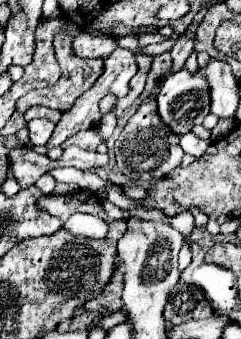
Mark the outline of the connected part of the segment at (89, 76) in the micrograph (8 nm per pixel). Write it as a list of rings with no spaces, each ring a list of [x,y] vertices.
[[[66,20],[66,32],[58,32],[58,36],[54,40],[56,58],[62,58],[62,78],[58,78],[58,82],[54,86],[50,86],[48,90],[32,90],[26,96],[22,96],[16,102],[16,110],[20,114],[24,114],[30,106],[36,106],[36,104],[48,106],[48,108],[56,108],[60,112],[66,112],[66,110],[70,110],[70,106],[74,104],[74,100],[82,92],[86,92],[94,84],[94,80],[98,80],[98,76],[102,74],[102,60],[84,60],[84,58],[74,56],[74,52],[72,52],[72,40],[74,40],[76,34],[78,34],[78,28],[74,28],[74,24],[70,24],[70,20]]]

